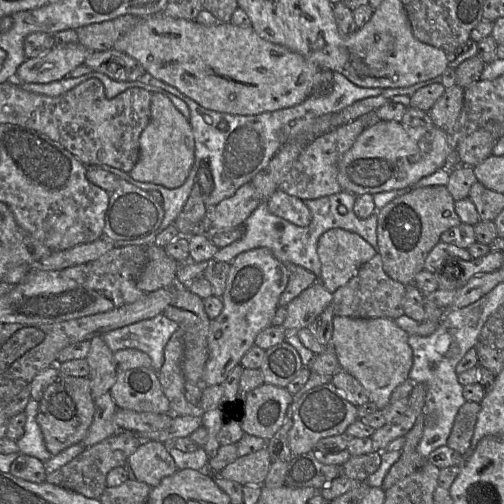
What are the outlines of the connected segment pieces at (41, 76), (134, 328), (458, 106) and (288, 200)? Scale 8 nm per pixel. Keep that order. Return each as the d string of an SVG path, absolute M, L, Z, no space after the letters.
M79 42L56 44L45 54L26 59L17 70L16 82L50 83L61 80L84 64L90 53Z
M163 313L105 333L103 339L113 353L123 349L145 352L152 360L152 368L158 373L164 363L165 346L179 330L179 325Z
M455 85L447 88L443 95L428 111L434 124L449 137L455 137L459 126L459 117L463 109L464 88Z
M280 189L275 191L264 203L272 214L297 226L308 226L312 220L311 212L303 200Z

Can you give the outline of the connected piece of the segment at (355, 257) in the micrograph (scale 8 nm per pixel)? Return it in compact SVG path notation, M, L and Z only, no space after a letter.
M333 228L319 238L317 253L321 262L320 282L333 293L378 252L358 234Z

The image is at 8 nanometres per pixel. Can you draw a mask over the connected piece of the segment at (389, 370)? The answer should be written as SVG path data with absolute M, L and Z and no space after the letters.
M334 316L330 348L335 351L342 370L356 378L365 389L369 401L373 402L379 410L383 410L390 403L392 392L408 380L413 365L413 351L408 338L409 335L392 319Z

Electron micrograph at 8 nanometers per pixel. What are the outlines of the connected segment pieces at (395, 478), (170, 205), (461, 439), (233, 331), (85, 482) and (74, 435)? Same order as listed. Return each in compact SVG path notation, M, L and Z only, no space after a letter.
M422 413L412 429L405 436L406 442L402 448L401 456L391 466L383 480L381 488L384 491L416 472L428 462L425 457L416 451L417 445L422 438L425 425L426 416Z
M197 164L192 170L192 173L189 173L185 183L182 186L170 189L163 187L162 185L140 182L133 179L129 173L108 165L102 165L100 167L113 173L114 175L117 175L118 179L124 179L142 190L148 192L156 190L161 193L162 199L160 203L164 209L164 219L160 226L160 231L171 225L177 219L177 217L180 216L191 190L197 181L197 174L199 170L199 166Z
M466 401L458 410L446 446L465 454L471 445L481 405Z
M267 248L242 252L230 263L226 289L221 297L223 310L210 324L203 386L222 385L233 368L240 365L242 357L254 346L256 336L272 325L288 279L287 265Z
M118 431L102 442L86 448L60 469L46 475L45 482L80 493L85 497L99 500L107 487L106 477L109 471L115 467L126 467L129 456L140 447L143 441L135 433Z
M59 375L45 390L36 416L48 451L55 456L66 448L81 443L90 429L94 413L90 379Z

